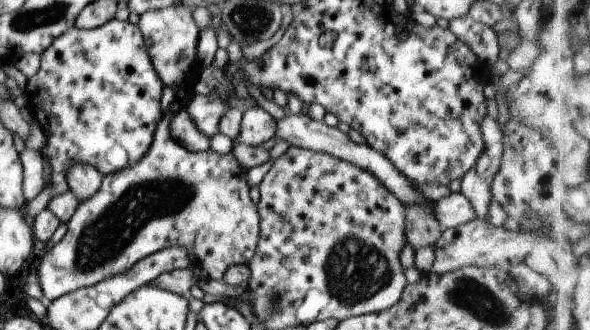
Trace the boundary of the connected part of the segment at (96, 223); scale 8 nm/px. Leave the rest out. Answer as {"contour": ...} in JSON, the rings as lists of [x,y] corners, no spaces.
{"contour":[[[170,110],[163,113],[157,130],[155,131],[151,148],[138,163],[135,163],[132,167],[124,168],[123,171],[103,176],[100,189],[94,193],[88,201],[83,201],[76,208],[74,215],[67,223],[67,232],[65,236],[57,244],[54,244],[50,251],[44,255],[37,268],[37,272],[39,284],[43,291],[43,303],[46,306],[55,299],[69,294],[70,292],[79,290],[80,288],[95,286],[97,283],[103,282],[112,276],[123,274],[130,270],[136,262],[160,250],[165,250],[166,248],[179,247],[191,252],[196,259],[197,265],[207,272],[209,279],[223,279],[225,277],[225,271],[230,266],[241,266],[251,262],[251,259],[256,253],[259,240],[260,218],[257,205],[252,202],[249,194],[250,187],[246,179],[248,169],[240,165],[232,153],[220,155],[211,150],[206,150],[205,152],[189,152],[185,147],[182,147],[171,134],[171,123],[175,115],[176,113]]]}

